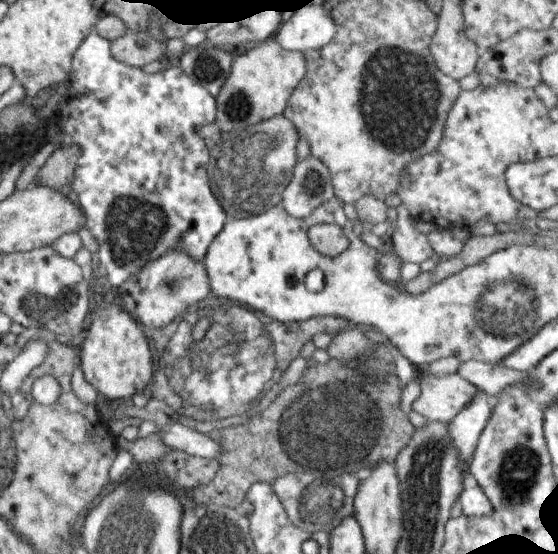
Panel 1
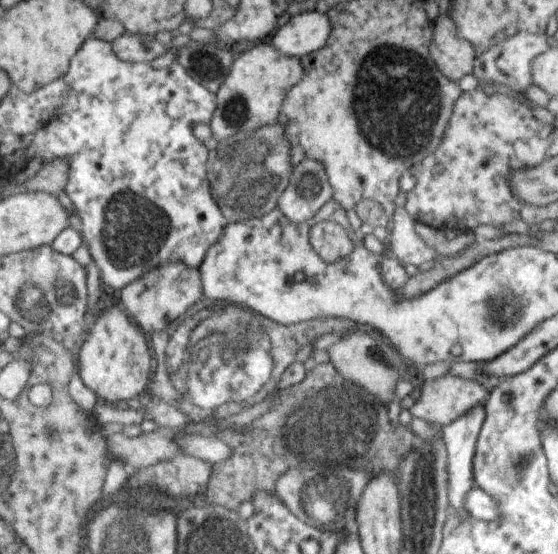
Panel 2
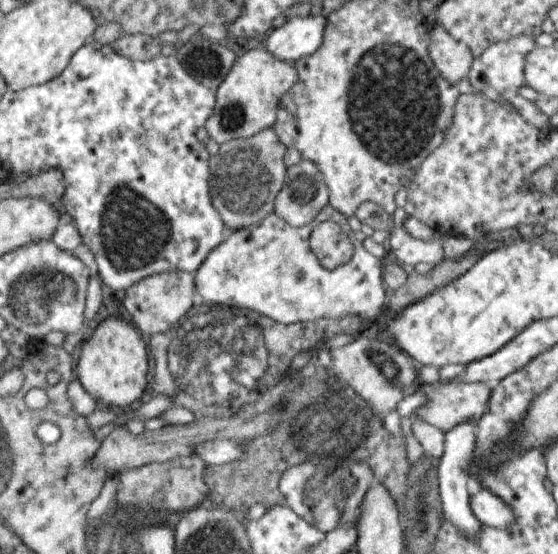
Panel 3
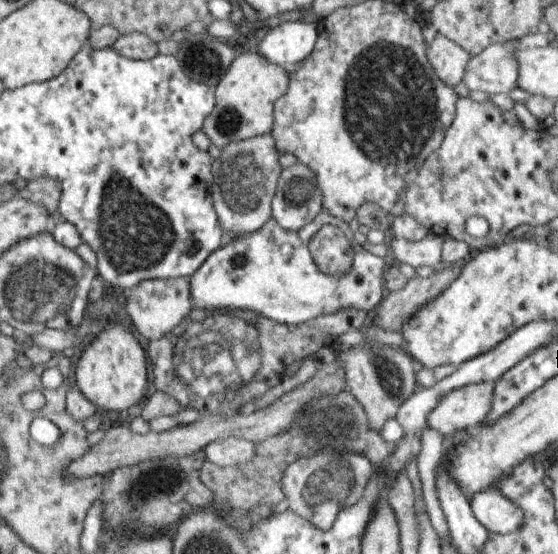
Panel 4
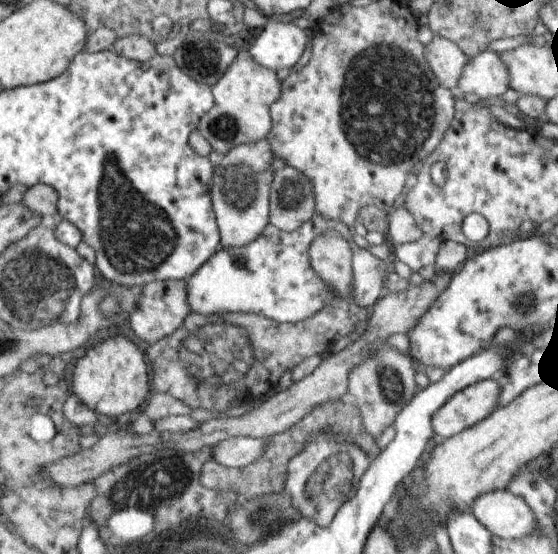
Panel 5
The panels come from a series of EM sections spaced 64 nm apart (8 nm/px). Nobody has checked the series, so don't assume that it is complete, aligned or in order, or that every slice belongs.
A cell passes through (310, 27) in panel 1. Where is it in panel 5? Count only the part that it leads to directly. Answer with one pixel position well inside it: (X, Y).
(280, 45)

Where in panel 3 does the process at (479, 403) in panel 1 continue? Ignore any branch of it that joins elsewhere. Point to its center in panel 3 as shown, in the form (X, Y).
(458, 454)

